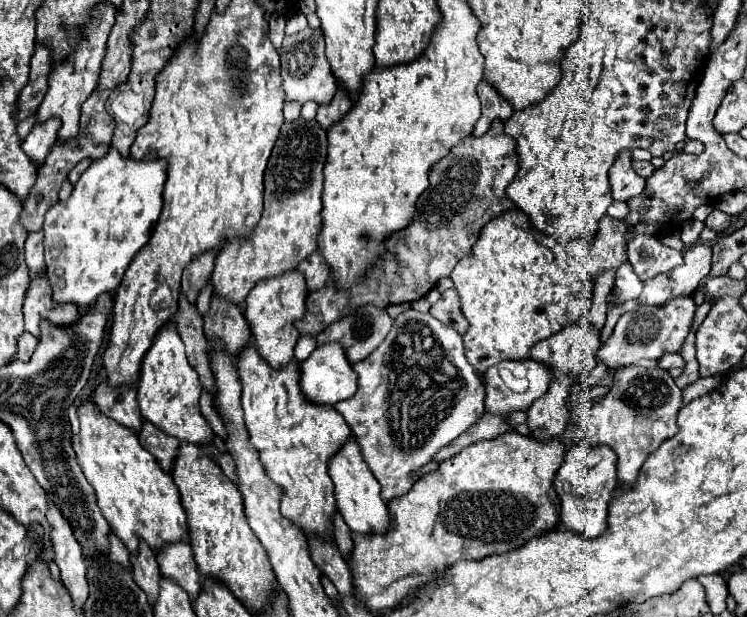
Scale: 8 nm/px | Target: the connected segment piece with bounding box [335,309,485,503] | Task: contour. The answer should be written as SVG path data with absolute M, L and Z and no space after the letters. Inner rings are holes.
M415 309L401 313L393 321L385 341L369 357L355 363L353 371L357 373L359 389L351 399L337 403L335 411L347 421L365 463L381 483L381 497L385 503L403 497L419 479L415 471L427 465L439 449L471 429L485 413L485 385L463 353L463 337L429 313L419 313Z

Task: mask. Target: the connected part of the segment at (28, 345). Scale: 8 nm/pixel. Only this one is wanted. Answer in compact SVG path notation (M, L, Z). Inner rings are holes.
M23 333L21 337L19 337L19 341L17 341L17 347L19 347L19 351L17 351L17 359L19 361L29 361L29 357L33 355L33 351L35 351L35 347L37 347L37 339L31 335L31 333Z

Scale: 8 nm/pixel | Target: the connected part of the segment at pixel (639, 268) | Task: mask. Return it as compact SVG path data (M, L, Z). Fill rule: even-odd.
M635 237L627 243L629 263L641 281L653 279L661 273L667 273L681 265L683 253L671 247L665 247L657 237Z

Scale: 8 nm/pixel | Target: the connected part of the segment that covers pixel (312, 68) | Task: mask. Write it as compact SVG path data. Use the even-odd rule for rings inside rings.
M303 29L301 33L293 37L285 37L283 45L279 49L281 55L281 77L283 77L283 91L285 101L295 101L299 105L305 105L307 101L315 101L317 105L325 105L333 99L337 91L335 77L331 73L331 67L325 59L325 43L323 33L313 29Z

